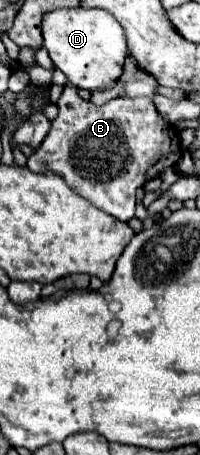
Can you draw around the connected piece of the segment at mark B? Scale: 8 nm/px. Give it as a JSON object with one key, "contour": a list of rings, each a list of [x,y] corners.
{"contour":[[[71,83],[63,87],[63,95],[57,101],[59,115],[51,125],[51,131],[43,139],[41,147],[29,157],[27,167],[33,173],[47,173],[53,171],[65,179],[65,183],[83,199],[87,199],[97,209],[113,215],[119,221],[129,221],[135,217],[135,193],[143,187],[149,179],[159,177],[165,169],[171,169],[181,159],[181,143],[179,133],[171,123],[163,117],[159,121],[159,113],[149,97],[135,97],[135,99],[113,99],[101,107],[93,105],[91,101],[83,99],[77,93],[77,87]]]}

